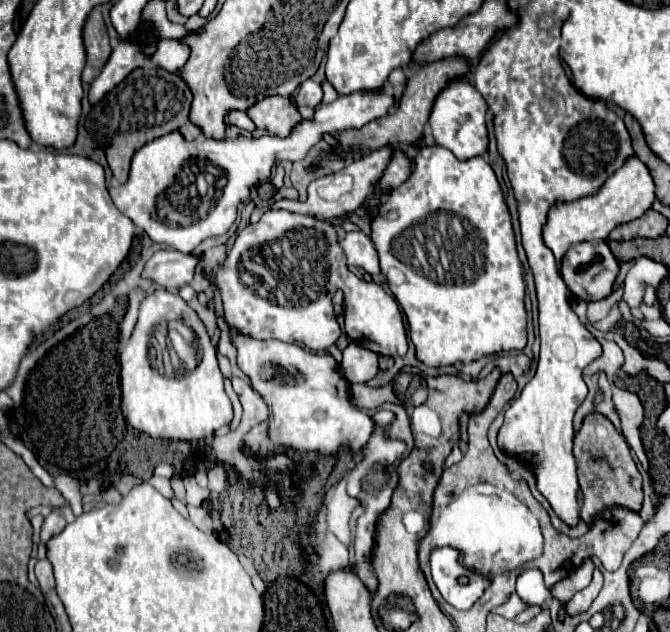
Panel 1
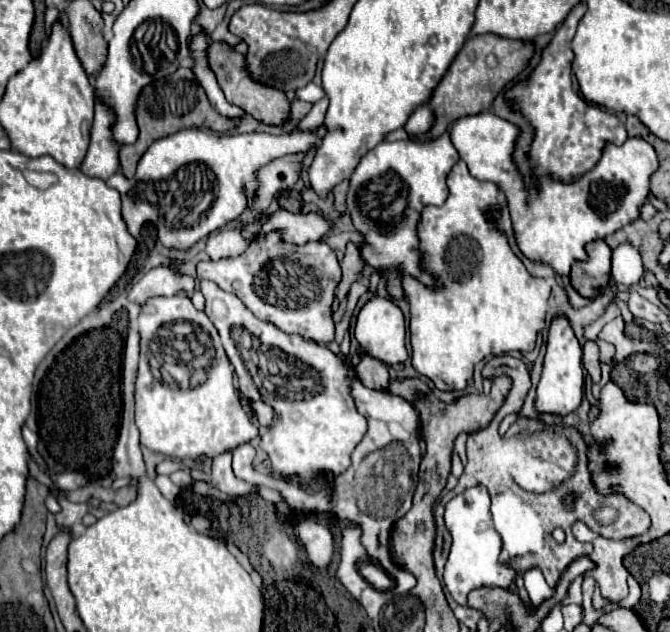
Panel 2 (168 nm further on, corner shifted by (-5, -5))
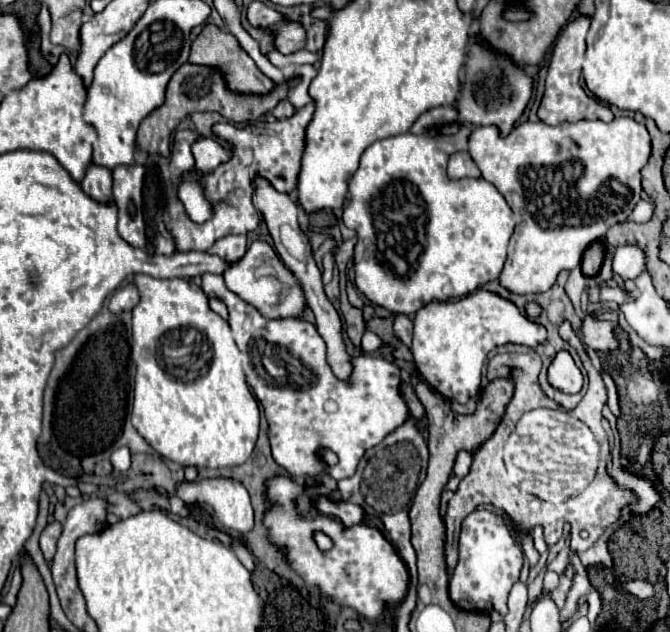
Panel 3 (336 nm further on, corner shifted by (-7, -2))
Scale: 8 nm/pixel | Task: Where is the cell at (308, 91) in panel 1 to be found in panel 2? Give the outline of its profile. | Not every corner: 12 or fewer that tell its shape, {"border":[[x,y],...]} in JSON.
{"border":[[299,101],[291,103],[291,119],[297,123],[309,113],[313,103]]}

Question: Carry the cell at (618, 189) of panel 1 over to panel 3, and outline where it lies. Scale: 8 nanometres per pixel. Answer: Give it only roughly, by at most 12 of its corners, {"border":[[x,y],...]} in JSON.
{"border":[[633,118],[477,126],[517,218],[499,284],[541,294],[641,198]]}

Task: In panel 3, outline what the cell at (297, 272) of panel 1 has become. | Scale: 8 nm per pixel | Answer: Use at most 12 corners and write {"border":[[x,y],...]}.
{"border":[[263,240],[223,274],[267,318],[297,318],[305,294]]}

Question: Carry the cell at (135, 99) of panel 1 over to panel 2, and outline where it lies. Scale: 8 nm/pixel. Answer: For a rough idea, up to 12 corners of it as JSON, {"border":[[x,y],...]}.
{"border":[[191,69],[153,81],[135,103],[137,141],[119,149],[121,173],[181,129],[227,133]]}

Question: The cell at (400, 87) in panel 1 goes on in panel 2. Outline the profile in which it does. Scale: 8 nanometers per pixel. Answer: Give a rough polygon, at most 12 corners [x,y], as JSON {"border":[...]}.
{"border":[[417,105],[403,129],[425,133],[433,123],[429,105]]}

